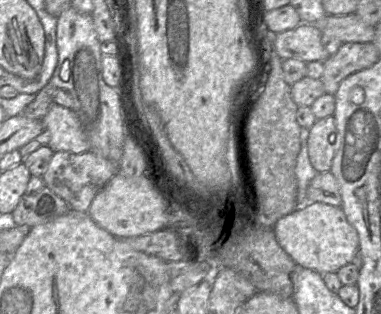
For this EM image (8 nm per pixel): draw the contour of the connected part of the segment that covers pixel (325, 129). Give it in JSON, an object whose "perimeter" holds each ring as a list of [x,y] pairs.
{"perimeter":[[[333,116],[317,119],[308,132],[308,155],[318,173],[328,172],[336,153],[337,128]]]}

